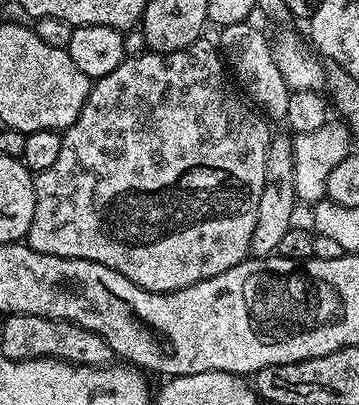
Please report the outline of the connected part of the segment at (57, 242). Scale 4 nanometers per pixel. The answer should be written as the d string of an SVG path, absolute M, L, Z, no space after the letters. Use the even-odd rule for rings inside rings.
M201 37L188 48L178 49L177 52L160 54L148 49L143 54L127 56L120 62L118 69L114 69L114 73L106 73L106 77L93 82L86 97L86 105L82 105L82 113L74 121L74 125L63 132L58 161L54 161L50 169L35 176L36 204L34 221L26 236L28 246L38 253L54 257L74 257L101 263L122 273L122 277L134 281L134 285L147 291L186 289L198 281L206 281L218 273L226 273L226 269L234 269L234 265L249 258L250 237L254 237L254 221L258 221L258 201L262 201L262 189L268 182L266 153L274 135L273 132L268 132L269 120L259 110L249 106L230 82L225 60L217 44L207 43L206 40L207 38Z

